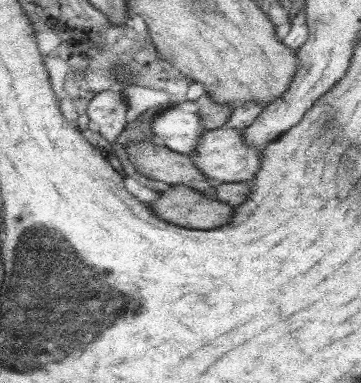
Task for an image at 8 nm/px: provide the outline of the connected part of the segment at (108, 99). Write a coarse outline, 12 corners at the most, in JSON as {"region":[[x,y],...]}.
{"region":[[121,90],[98,92],[86,115],[102,139],[125,127]]}

